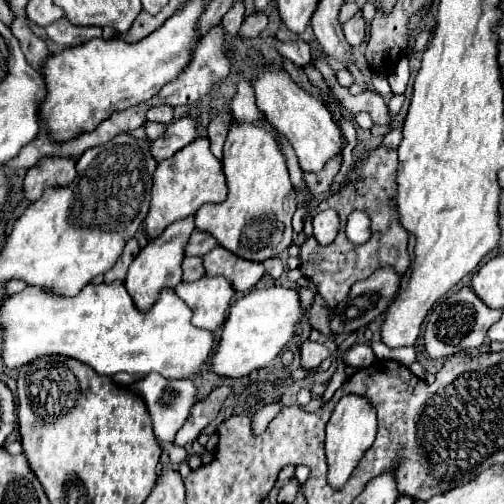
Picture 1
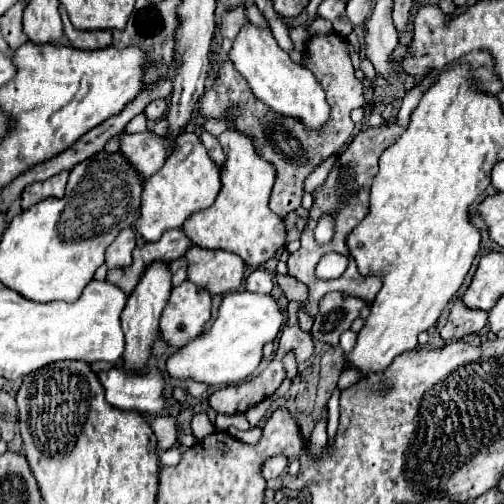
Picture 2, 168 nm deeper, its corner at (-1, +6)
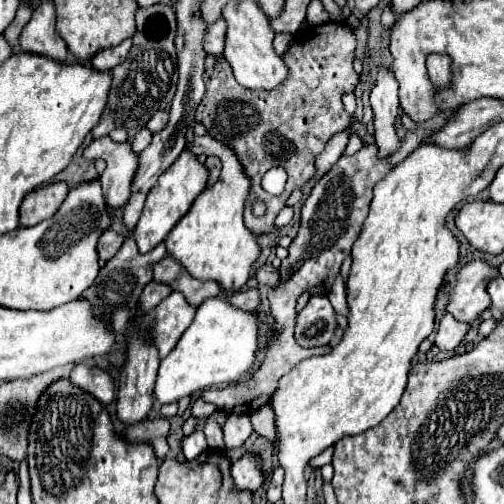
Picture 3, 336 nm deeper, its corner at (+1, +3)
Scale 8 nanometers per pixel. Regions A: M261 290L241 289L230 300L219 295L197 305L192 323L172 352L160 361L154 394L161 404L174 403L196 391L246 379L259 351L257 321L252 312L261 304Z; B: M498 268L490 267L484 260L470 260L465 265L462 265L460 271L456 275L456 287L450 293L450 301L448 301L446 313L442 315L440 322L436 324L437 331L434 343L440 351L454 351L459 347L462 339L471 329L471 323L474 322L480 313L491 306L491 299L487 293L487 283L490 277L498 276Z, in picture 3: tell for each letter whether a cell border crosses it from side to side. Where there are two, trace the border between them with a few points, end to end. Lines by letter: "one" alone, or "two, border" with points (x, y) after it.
A: two, border (230, 300), (229, 302), (236, 308), (251, 312)
B: two, border (446, 312), (450, 313), (457, 320), (465, 321), (469, 324)

